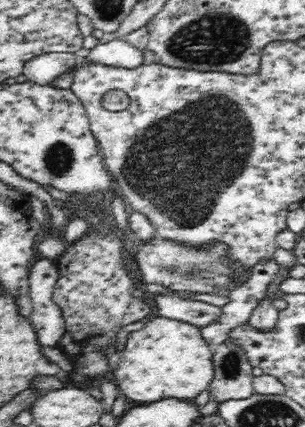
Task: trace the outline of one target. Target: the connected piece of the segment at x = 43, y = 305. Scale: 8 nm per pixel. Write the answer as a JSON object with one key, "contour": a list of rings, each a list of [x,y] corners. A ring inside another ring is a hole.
{"contour":[[[43,258],[29,270],[29,294],[33,303],[29,320],[41,347],[60,347],[58,342],[66,331],[63,312],[52,299],[57,279],[58,269]]]}

